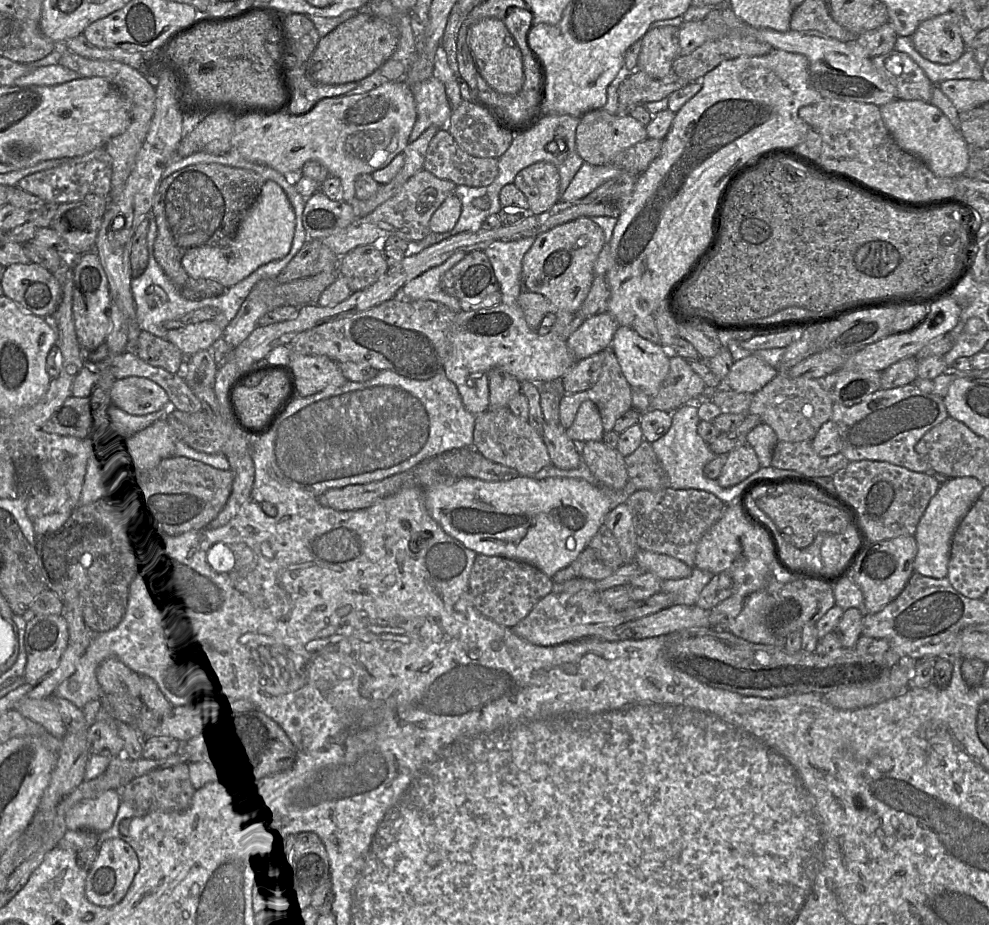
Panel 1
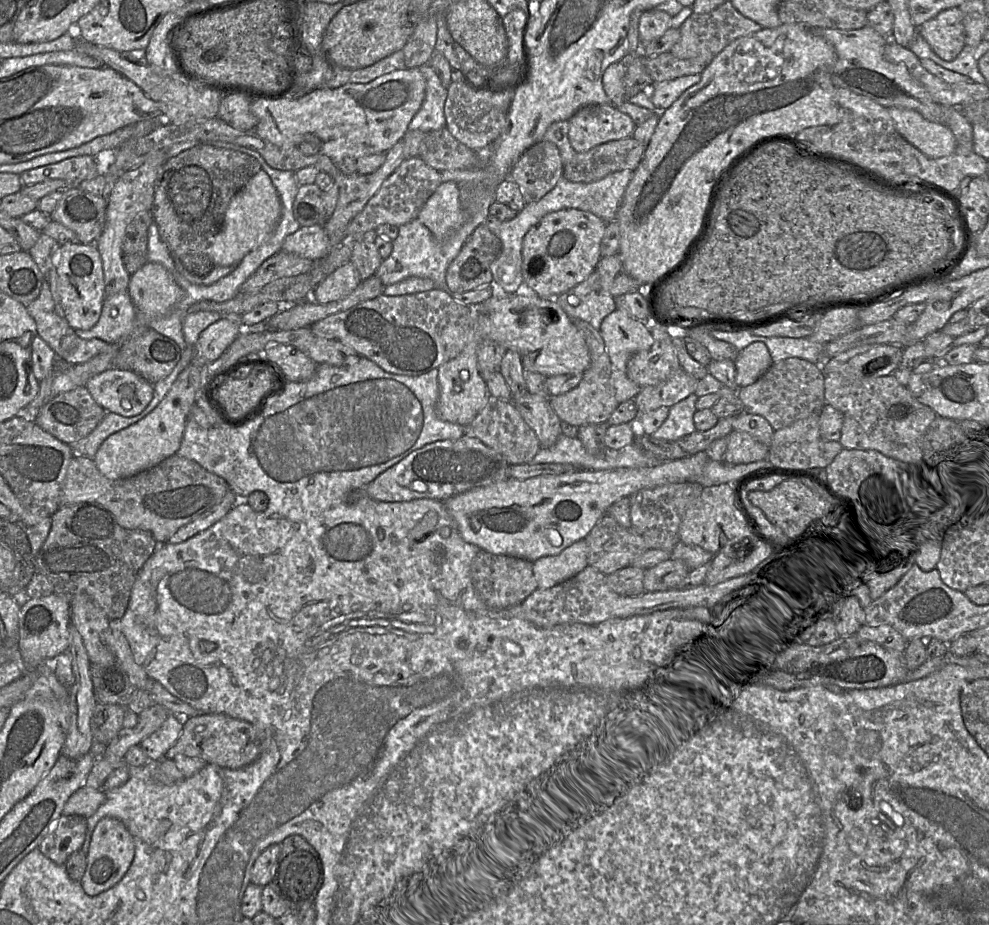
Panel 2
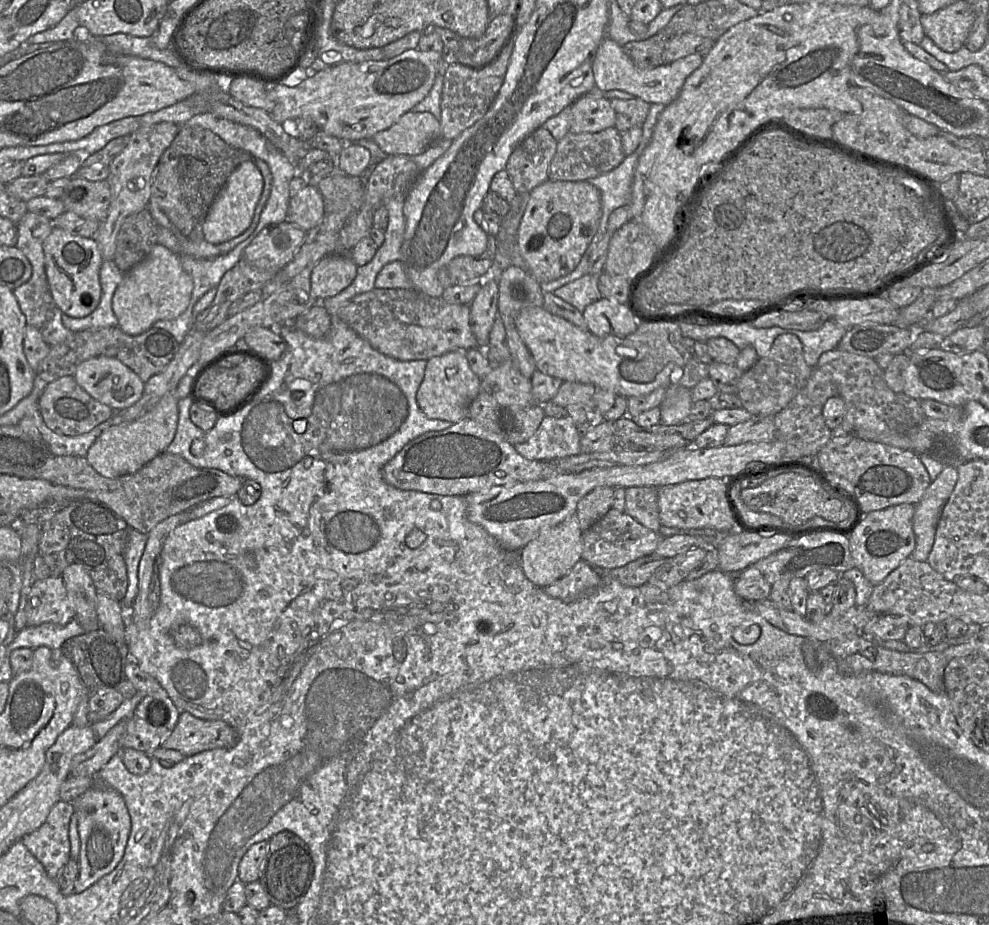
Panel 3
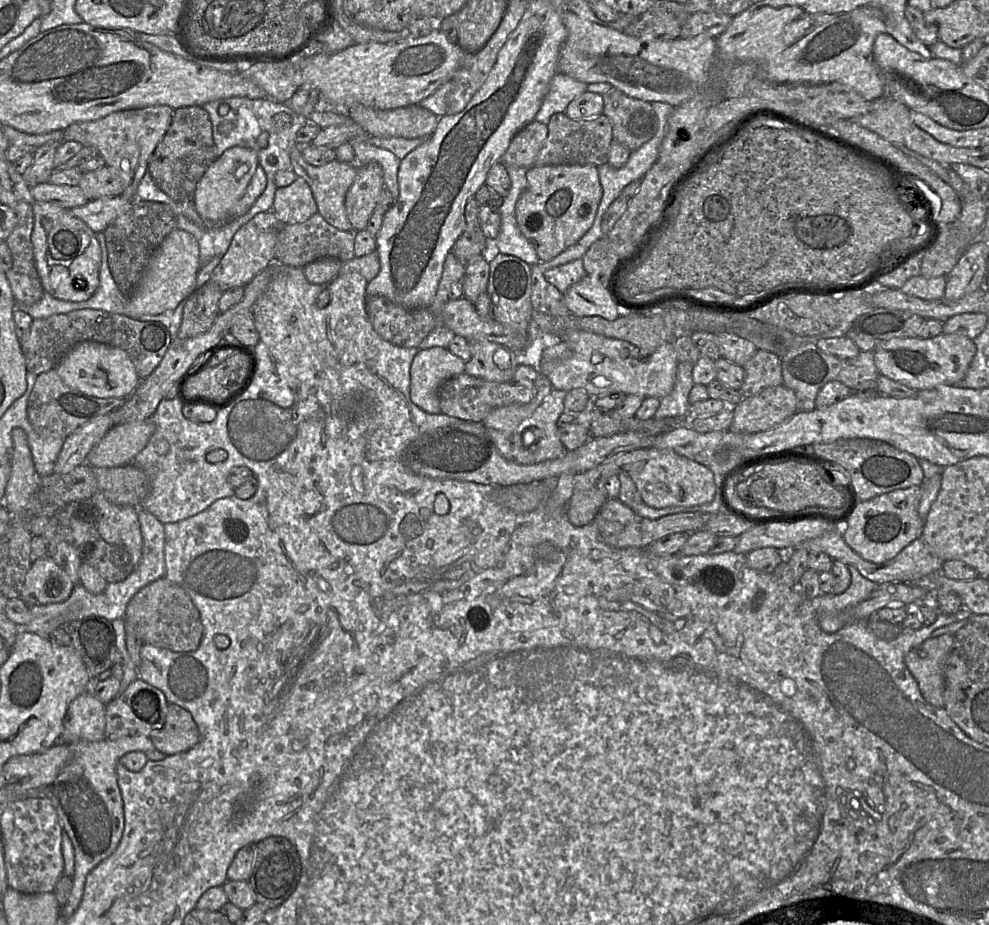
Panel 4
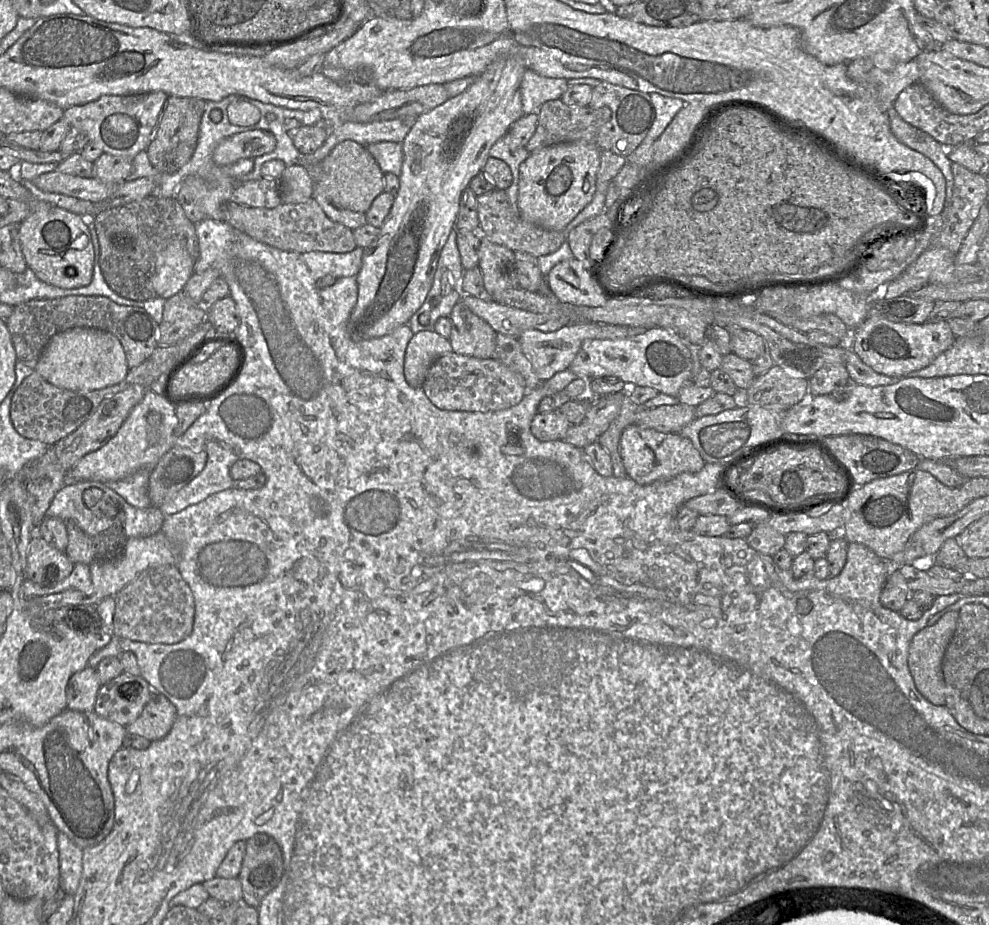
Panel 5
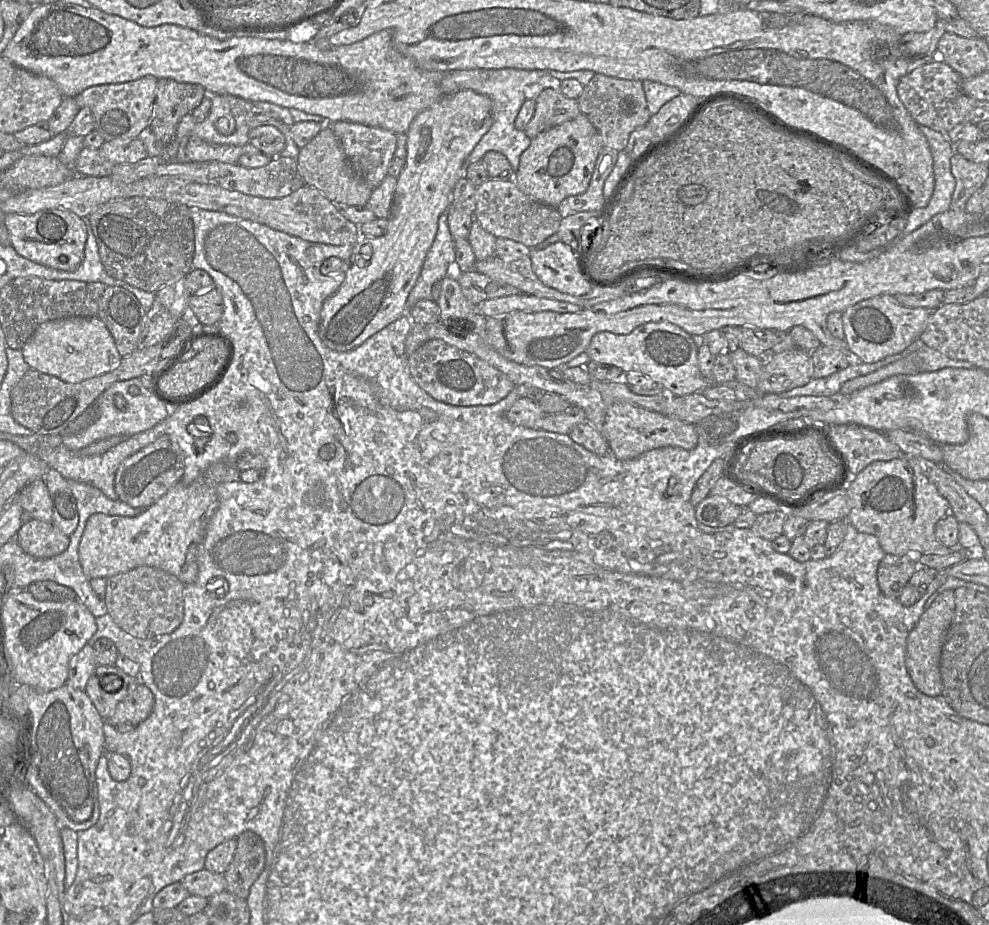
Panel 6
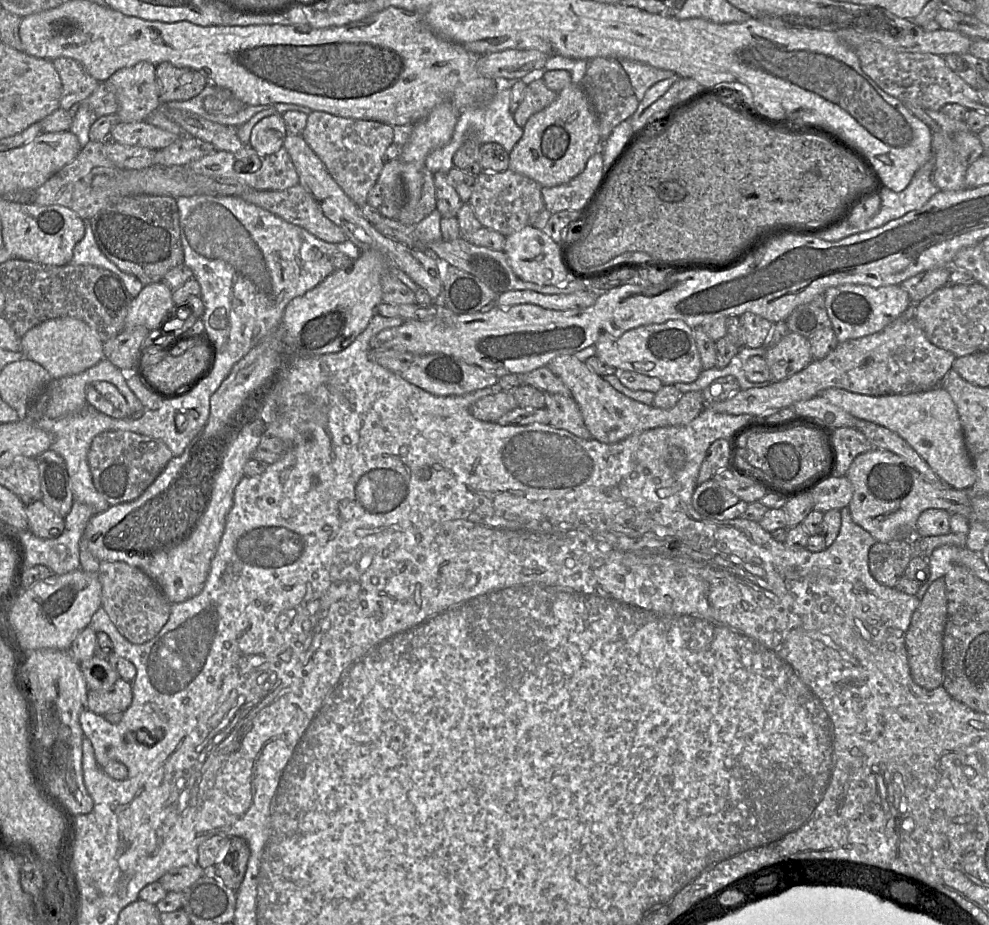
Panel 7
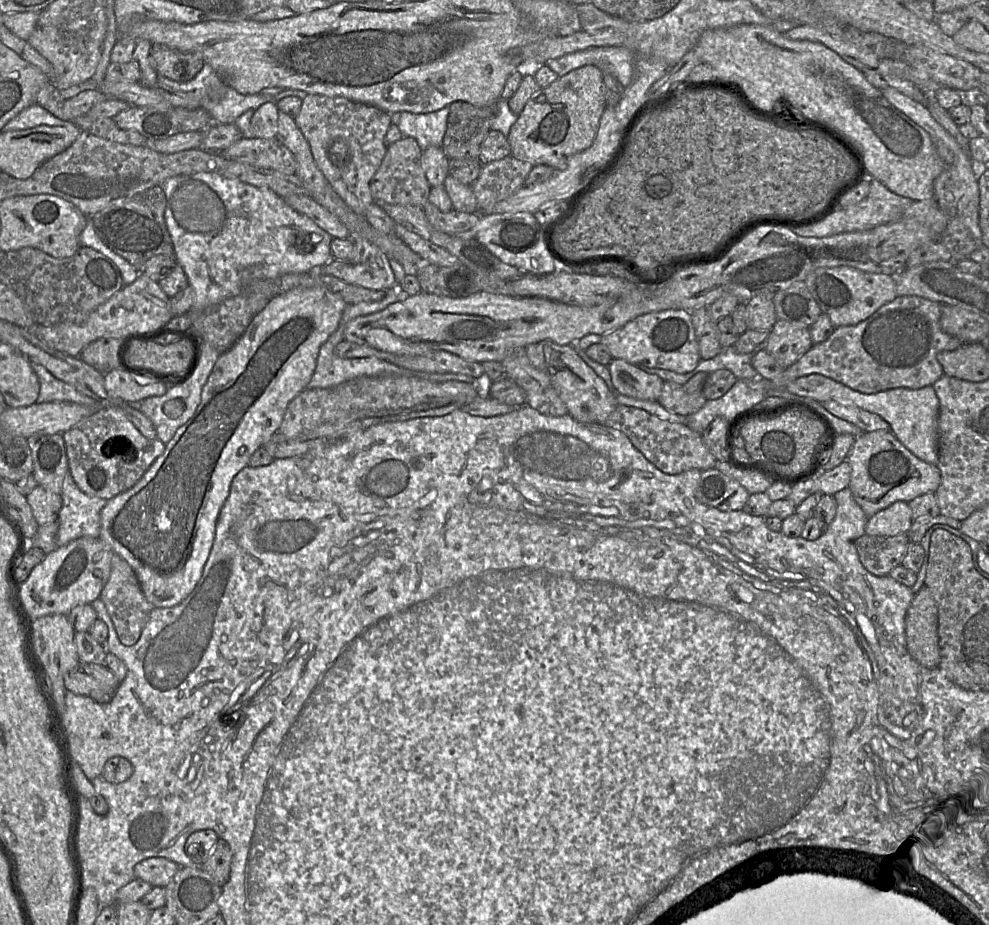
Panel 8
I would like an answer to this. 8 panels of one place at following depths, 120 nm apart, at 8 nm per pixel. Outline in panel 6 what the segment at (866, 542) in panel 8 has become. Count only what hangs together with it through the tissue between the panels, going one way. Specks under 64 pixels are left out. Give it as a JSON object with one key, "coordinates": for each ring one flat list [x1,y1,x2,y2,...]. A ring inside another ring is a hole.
{"coordinates":[[913,553,903,556,886,554,883,557,877,570,877,579,884,595,899,598,918,567,916,561,919,556,919,553]]}

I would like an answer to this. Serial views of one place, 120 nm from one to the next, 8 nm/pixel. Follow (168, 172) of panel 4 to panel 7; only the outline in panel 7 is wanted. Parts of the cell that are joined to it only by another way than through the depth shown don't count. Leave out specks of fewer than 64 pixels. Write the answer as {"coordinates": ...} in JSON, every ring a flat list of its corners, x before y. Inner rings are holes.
{"coordinates":[[169,62,155,66,159,85,160,107,174,101,185,101,199,95,207,85,207,79,200,71,176,67]]}

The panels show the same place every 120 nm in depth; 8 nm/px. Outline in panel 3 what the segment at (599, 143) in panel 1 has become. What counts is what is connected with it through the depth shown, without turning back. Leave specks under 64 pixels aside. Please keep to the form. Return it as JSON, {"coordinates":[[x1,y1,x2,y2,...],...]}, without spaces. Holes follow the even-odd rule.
{"coordinates":[[583,95,572,104,569,126,572,133,595,133,614,125,615,112,605,96]]}

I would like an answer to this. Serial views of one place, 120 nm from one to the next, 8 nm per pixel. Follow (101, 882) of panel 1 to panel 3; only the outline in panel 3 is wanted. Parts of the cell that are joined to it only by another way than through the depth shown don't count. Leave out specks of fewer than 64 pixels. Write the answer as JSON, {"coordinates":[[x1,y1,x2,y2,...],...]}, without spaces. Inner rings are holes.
{"coordinates":[[96,785,73,801,80,839,79,875,73,893,81,893,112,872,122,860,131,833,131,818,122,795]]}

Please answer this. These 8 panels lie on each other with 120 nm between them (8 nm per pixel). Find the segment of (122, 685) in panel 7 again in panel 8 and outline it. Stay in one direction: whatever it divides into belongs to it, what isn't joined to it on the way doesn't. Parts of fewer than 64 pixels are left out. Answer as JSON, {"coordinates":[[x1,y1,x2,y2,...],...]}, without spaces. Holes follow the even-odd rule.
{"coordinates":[[83,662,65,675,64,682,67,690,84,696,95,690,115,693,121,683,106,665]]}

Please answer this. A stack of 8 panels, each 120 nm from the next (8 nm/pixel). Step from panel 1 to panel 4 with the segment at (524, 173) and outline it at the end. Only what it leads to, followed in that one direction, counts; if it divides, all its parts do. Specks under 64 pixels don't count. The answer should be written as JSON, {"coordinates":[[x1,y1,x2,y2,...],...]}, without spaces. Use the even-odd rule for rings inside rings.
{"coordinates":[[536,120,530,122,512,138,501,162,526,169,532,167,547,134,546,124]]}

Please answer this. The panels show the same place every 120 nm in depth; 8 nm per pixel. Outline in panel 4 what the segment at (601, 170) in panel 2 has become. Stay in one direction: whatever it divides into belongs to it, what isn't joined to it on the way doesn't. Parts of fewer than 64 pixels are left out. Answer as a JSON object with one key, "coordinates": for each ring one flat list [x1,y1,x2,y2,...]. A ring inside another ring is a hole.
{"coordinates":[[555,113,548,124,547,138,535,158,534,165,595,165,607,164,608,151,613,141,611,120,604,114,573,120,566,113]]}

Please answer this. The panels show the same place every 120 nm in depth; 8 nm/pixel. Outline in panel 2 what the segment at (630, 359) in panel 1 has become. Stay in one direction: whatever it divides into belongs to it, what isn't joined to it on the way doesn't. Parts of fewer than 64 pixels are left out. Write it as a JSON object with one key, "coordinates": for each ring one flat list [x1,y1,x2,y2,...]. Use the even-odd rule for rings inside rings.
{"coordinates":[[616,309,601,323,599,333,602,336,612,365,611,381,615,390,615,397,619,404,627,400,634,400,641,388,627,376,627,363,638,352,650,350,653,345,651,325,635,320,625,311]]}

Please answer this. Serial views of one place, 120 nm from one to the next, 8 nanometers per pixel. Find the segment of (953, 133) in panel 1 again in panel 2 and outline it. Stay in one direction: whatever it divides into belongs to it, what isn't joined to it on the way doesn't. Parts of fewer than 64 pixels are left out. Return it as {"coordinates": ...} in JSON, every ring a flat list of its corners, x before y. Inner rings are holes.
{"coordinates":[[887,109,900,135,924,155,936,159,956,151,958,143,946,124,929,121,915,110]]}

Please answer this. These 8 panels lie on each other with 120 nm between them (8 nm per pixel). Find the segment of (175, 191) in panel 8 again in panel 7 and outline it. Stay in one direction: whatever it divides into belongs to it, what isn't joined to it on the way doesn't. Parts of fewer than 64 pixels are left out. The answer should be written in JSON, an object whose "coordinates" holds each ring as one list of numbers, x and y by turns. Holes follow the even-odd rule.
{"coordinates":[[194,195,190,197,178,197,175,199,179,211,179,223,180,223,180,239,184,251,184,263,193,272,193,277,198,281,201,288,201,298,204,304,204,313,201,317,204,323,205,332,213,337,213,339,219,345,219,352,209,377,205,378,204,387,200,389,202,395,202,405,199,409,195,409,199,415,197,422,199,432,207,422,210,414,210,398,213,393,219,388,223,380,228,376,233,366,242,359,249,350,262,338,266,337,270,333,275,333,280,327,284,310,288,303,295,297,305,294,307,291,313,289,326,277,332,274,333,269,331,263,331,254,323,255,319,261,315,261,317,258,318,248,316,247,316,240,327,246,338,246,335,243,325,242,316,236,309,233,307,230,288,223,280,217,272,214,271,212,260,208,254,204,248,203,238,196,210,196,210,195]]}

